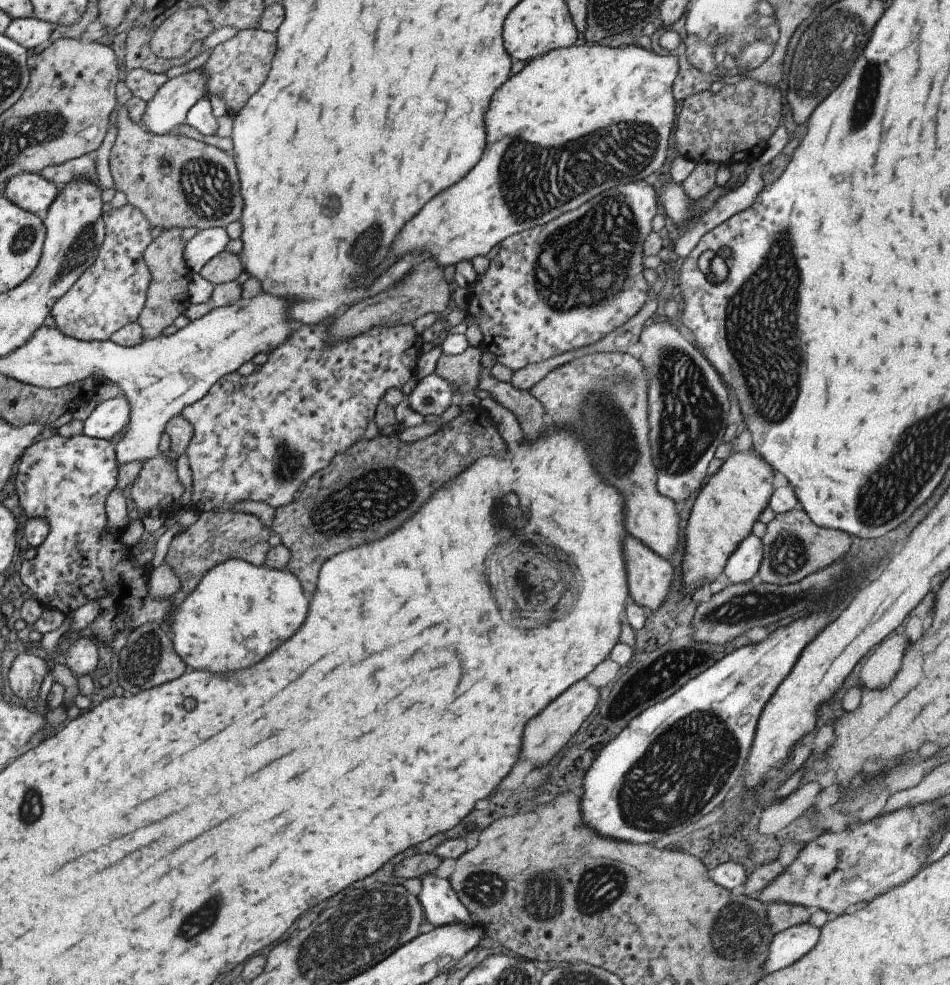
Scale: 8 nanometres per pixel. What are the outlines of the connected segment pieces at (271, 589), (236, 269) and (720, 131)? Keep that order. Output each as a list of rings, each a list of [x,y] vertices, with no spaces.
[[[232,559],[203,574],[199,584],[168,614],[173,650],[184,665],[211,674],[225,674],[261,662],[299,630],[307,600],[299,580],[289,570],[252,566]]]
[[[230,252],[215,254],[198,272],[211,285],[227,283],[241,274],[241,263],[237,255]]]
[[[750,78],[739,80],[729,86],[723,85],[719,92],[701,90],[687,96],[681,102],[674,132],[674,150],[693,163],[713,162],[717,165],[733,165],[754,160],[765,150],[766,143],[781,125],[781,95],[776,86],[761,84]]]

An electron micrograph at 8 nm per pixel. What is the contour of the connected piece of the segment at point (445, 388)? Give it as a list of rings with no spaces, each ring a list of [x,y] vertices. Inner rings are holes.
[[[434,373],[418,380],[415,388],[405,397],[411,410],[422,416],[441,416],[456,401],[453,387]]]

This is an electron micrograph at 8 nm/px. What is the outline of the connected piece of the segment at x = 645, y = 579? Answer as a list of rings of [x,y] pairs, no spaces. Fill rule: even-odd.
[[[629,534],[623,538],[623,544],[630,600],[641,608],[657,610],[667,602],[667,591],[673,578],[671,564]]]

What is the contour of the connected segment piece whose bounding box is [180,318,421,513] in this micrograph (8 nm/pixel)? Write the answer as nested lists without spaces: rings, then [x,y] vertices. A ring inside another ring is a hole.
[[[333,318],[325,320],[325,322],[319,322],[315,326],[297,326],[297,330],[293,330],[293,334],[287,338],[287,342],[279,344],[277,348],[271,350],[267,354],[266,362],[261,366],[257,372],[253,371],[249,376],[239,376],[237,372],[233,372],[219,378],[219,381],[215,382],[211,389],[194,404],[191,404],[183,410],[181,410],[180,416],[183,416],[191,428],[193,428],[193,434],[191,434],[191,440],[187,446],[187,466],[192,470],[192,494],[191,504],[195,511],[203,513],[206,511],[216,511],[223,509],[232,510],[232,506],[235,506],[237,502],[264,502],[269,506],[279,508],[279,506],[286,506],[293,502],[295,492],[298,492],[303,484],[315,472],[323,469],[339,452],[344,452],[350,447],[355,445],[357,438],[364,434],[365,426],[371,422],[374,418],[374,413],[381,397],[390,388],[401,389],[401,387],[412,376],[412,370],[415,372],[416,361],[419,358],[419,351],[421,350],[421,338],[413,330],[413,326],[410,324],[397,325],[397,326],[375,326],[369,328],[367,332],[363,334],[357,334],[353,338],[343,340],[343,342],[335,342],[335,344],[325,344],[327,340],[327,328],[331,326]]]

